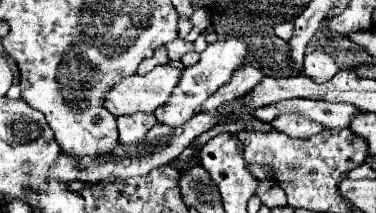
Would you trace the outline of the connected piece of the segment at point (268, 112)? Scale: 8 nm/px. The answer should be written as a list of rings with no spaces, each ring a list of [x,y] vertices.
[[[290,99],[282,103],[272,103],[266,107],[260,107],[254,111],[254,117],[270,123],[276,115],[286,115],[286,113],[298,113],[304,115],[328,129],[342,129],[350,127],[352,119],[360,115],[360,111],[350,105],[350,103],[330,103],[330,101],[312,101],[312,99]]]

